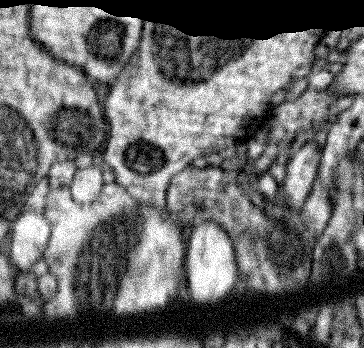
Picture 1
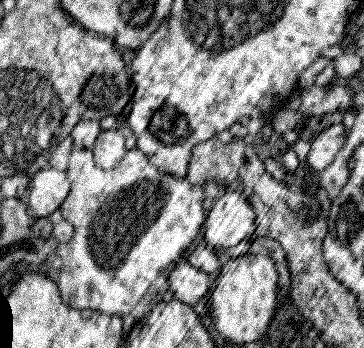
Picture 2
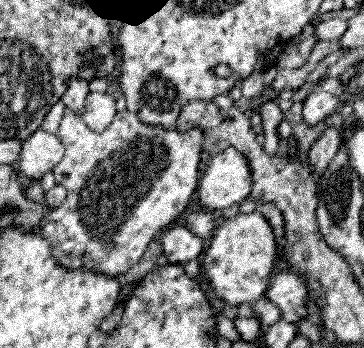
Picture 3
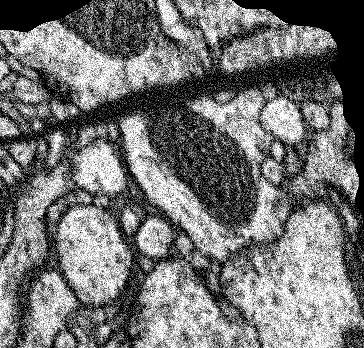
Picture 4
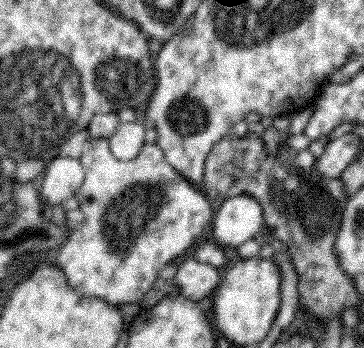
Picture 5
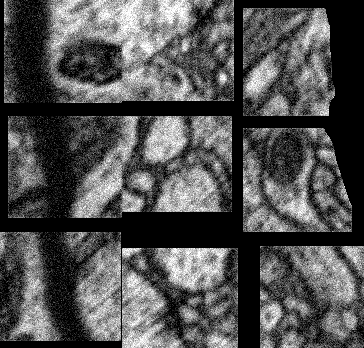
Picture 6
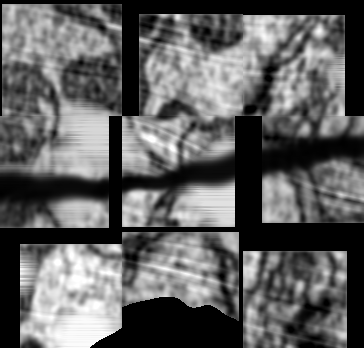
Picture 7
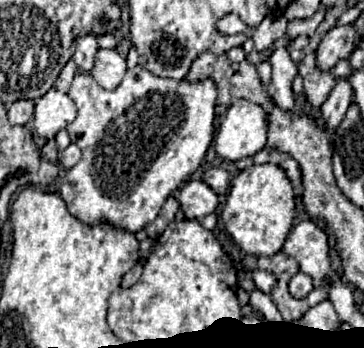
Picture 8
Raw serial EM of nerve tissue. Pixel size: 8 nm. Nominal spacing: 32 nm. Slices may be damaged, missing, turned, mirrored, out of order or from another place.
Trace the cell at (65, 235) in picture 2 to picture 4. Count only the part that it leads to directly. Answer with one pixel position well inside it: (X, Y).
(273, 172)

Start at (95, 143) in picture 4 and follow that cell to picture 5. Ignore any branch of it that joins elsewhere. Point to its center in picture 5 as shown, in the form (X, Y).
(238, 220)

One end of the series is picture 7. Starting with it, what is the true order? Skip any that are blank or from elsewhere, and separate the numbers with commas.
7, 5, 1, 2, 6, 3, 8, 4

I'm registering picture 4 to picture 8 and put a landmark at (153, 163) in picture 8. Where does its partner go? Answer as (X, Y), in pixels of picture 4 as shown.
(191, 189)

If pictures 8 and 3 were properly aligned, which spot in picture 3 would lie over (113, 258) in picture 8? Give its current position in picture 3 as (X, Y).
(94, 298)

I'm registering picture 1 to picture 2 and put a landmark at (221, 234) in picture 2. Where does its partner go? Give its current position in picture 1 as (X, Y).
(206, 283)

